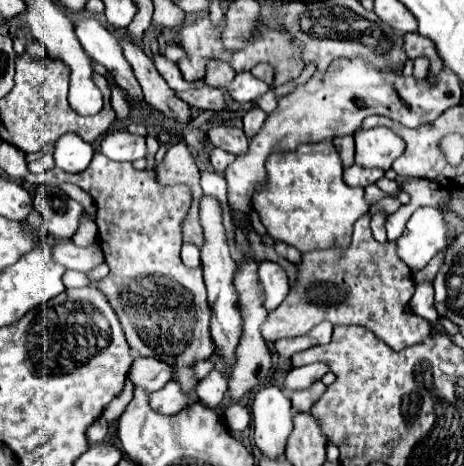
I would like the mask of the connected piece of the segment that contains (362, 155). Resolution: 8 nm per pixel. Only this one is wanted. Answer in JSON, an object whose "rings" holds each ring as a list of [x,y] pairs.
{"rings":[[[371,128],[355,132],[355,164],[363,168],[389,170],[405,150],[403,140],[389,128]]]}

